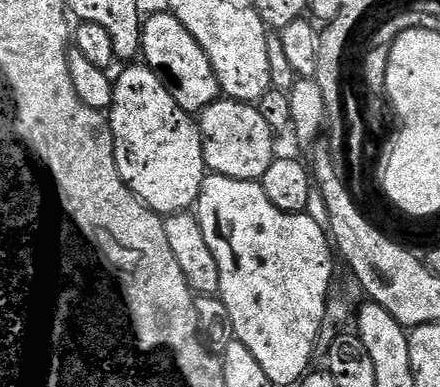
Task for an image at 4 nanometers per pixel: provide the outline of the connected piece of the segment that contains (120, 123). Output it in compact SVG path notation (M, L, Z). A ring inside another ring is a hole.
M127 64L114 79L113 104L109 111L109 121L113 132L113 148L117 160L117 172L123 183L160 216L182 214L190 211L199 201L203 179L208 173L203 155L203 137L199 123L187 114L173 100L169 88L159 79L159 73L146 64Z

